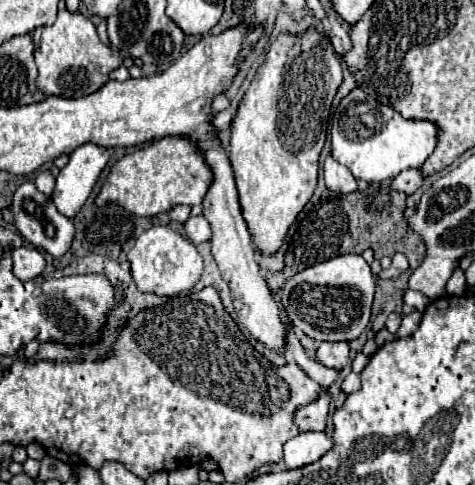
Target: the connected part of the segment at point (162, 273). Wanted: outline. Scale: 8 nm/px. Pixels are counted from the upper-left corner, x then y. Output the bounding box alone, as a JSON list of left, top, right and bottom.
[128,226,202,296]

